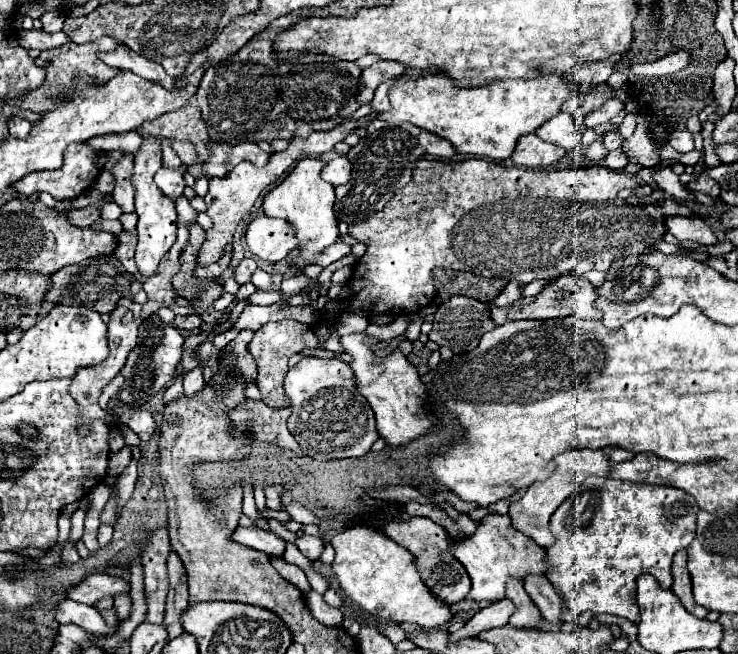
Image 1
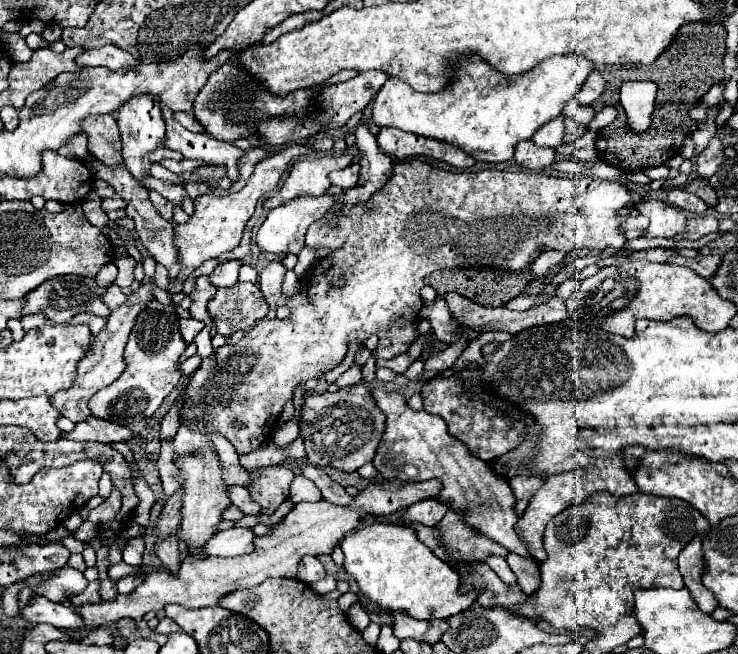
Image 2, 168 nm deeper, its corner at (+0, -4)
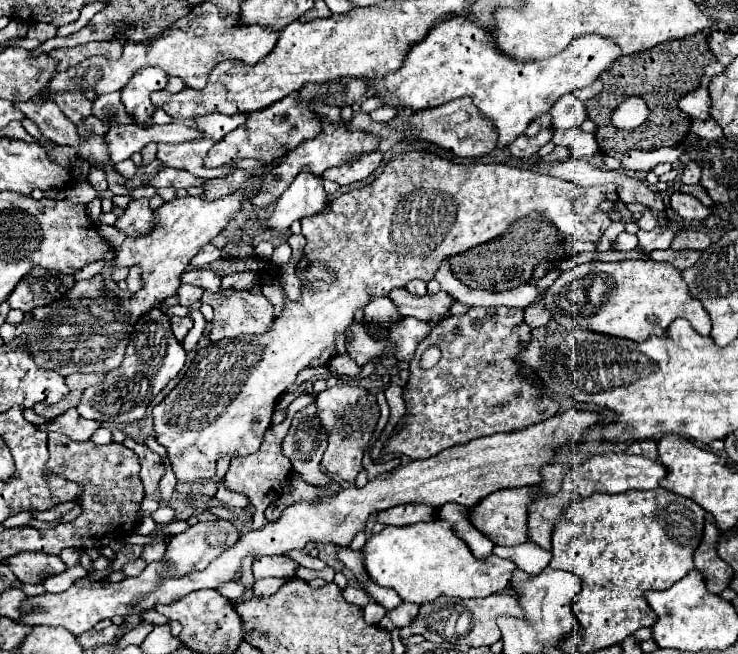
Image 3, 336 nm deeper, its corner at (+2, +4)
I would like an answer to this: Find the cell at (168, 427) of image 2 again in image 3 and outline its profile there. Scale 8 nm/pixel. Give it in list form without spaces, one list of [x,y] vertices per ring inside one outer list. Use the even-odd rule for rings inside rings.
[[[163,458],[161,464],[163,464],[163,468],[165,468],[165,474],[163,474],[159,486],[161,486],[161,490],[163,490],[163,500],[169,502],[169,500],[171,500],[171,494],[173,494],[173,490],[175,490],[177,478],[175,478],[175,474],[171,472],[171,462],[169,462],[169,458]]]

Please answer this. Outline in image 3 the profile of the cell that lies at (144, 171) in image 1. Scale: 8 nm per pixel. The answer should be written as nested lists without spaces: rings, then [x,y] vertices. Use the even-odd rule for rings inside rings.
[[[139,70],[135,78],[121,90],[121,102],[125,106],[125,112],[137,122],[147,124],[153,118],[155,106],[151,102],[151,92],[163,90],[167,84],[167,74],[163,70]]]

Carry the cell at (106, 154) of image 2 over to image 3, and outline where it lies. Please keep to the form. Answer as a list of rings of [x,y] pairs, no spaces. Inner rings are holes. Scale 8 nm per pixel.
[[[77,90],[75,92],[59,92],[59,94],[55,94],[53,100],[59,104],[63,114],[67,114],[67,118],[71,118],[71,122],[75,122],[75,124],[79,124],[87,116],[91,116],[93,100],[87,100]]]

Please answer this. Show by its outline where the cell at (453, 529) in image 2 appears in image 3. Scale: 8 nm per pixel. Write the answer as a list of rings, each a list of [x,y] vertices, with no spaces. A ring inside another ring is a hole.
[[[535,486],[497,490],[497,492],[485,496],[473,508],[469,508],[469,522],[495,544],[501,544],[501,546],[523,544],[523,542],[527,542],[527,506],[531,504],[533,496],[535,496]]]

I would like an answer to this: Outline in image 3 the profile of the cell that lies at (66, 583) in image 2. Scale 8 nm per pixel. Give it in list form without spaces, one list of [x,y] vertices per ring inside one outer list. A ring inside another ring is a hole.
[[[23,552],[7,558],[7,564],[11,572],[27,584],[41,584],[45,578],[53,574],[61,574],[67,570],[65,562],[59,556],[51,554],[33,554],[33,552]]]

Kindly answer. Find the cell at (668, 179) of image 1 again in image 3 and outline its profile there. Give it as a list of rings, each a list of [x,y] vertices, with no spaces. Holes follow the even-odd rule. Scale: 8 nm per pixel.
[[[673,190],[671,194],[671,208],[685,220],[703,220],[709,216],[709,208],[701,204],[695,196]]]

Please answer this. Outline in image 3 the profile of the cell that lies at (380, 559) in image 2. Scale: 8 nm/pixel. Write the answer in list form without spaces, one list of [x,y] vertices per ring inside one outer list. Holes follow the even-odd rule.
[[[431,520],[423,524],[409,524],[409,526],[385,526],[381,532],[371,534],[361,548],[363,552],[363,564],[369,574],[369,578],[379,584],[393,588],[401,600],[405,602],[415,602],[415,604],[425,604],[425,602],[435,602],[441,596],[457,596],[457,598],[485,598],[495,592],[501,592],[509,586],[509,580],[517,566],[511,560],[503,560],[499,556],[489,556],[487,560],[479,560],[471,554],[467,544],[459,540],[449,522],[443,520]]]

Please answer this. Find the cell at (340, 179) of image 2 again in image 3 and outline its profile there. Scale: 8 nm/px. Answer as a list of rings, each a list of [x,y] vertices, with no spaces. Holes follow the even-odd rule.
[[[371,152],[371,154],[365,154],[363,158],[357,158],[355,162],[347,164],[347,166],[335,166],[335,168],[329,168],[323,172],[323,178],[327,180],[333,180],[337,182],[339,186],[347,186],[347,184],[353,184],[357,180],[365,180],[381,162],[381,154],[379,152]]]

